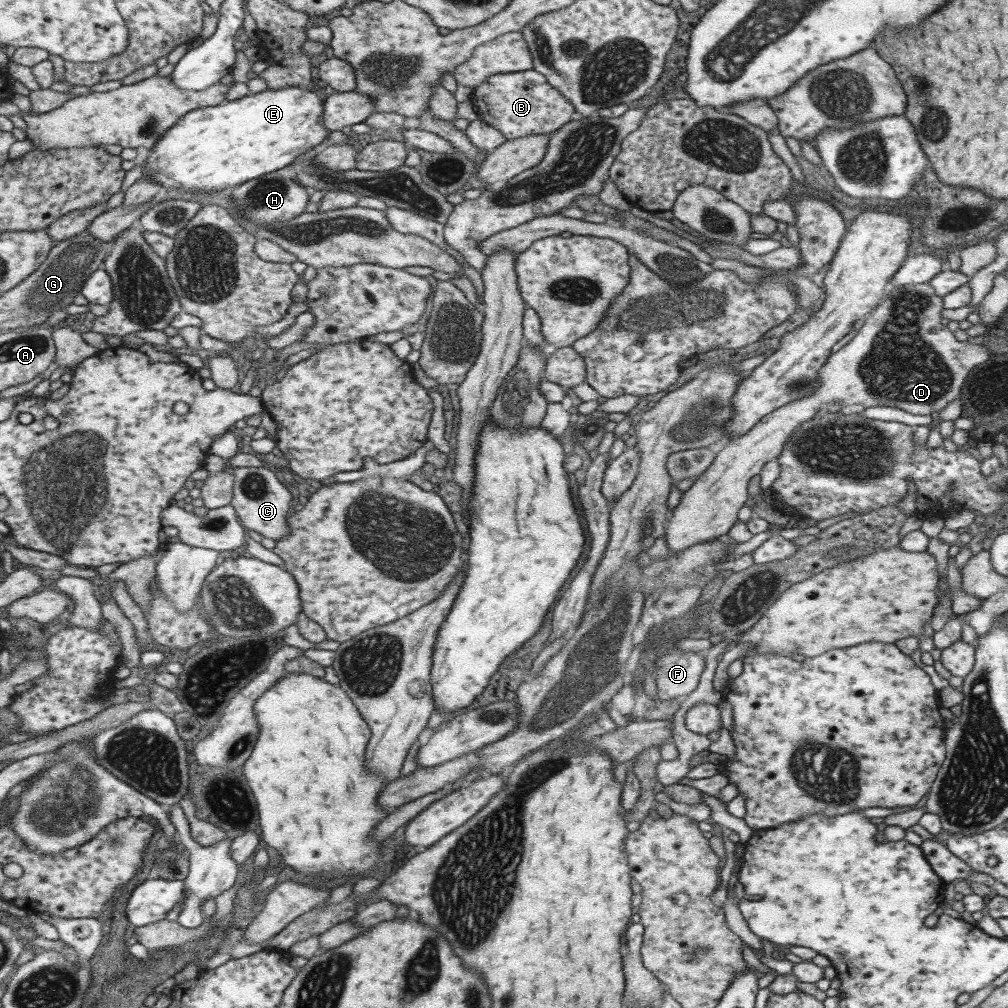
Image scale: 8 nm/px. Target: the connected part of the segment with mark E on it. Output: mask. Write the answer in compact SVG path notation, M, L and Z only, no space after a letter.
M285 87L278 90L268 89L260 94L250 94L245 98L219 103L218 106L194 110L180 118L180 122L176 122L176 126L164 133L154 144L145 165L147 177L167 189L216 192L280 170L328 139L331 131L322 125L324 100L326 97L317 91Z

